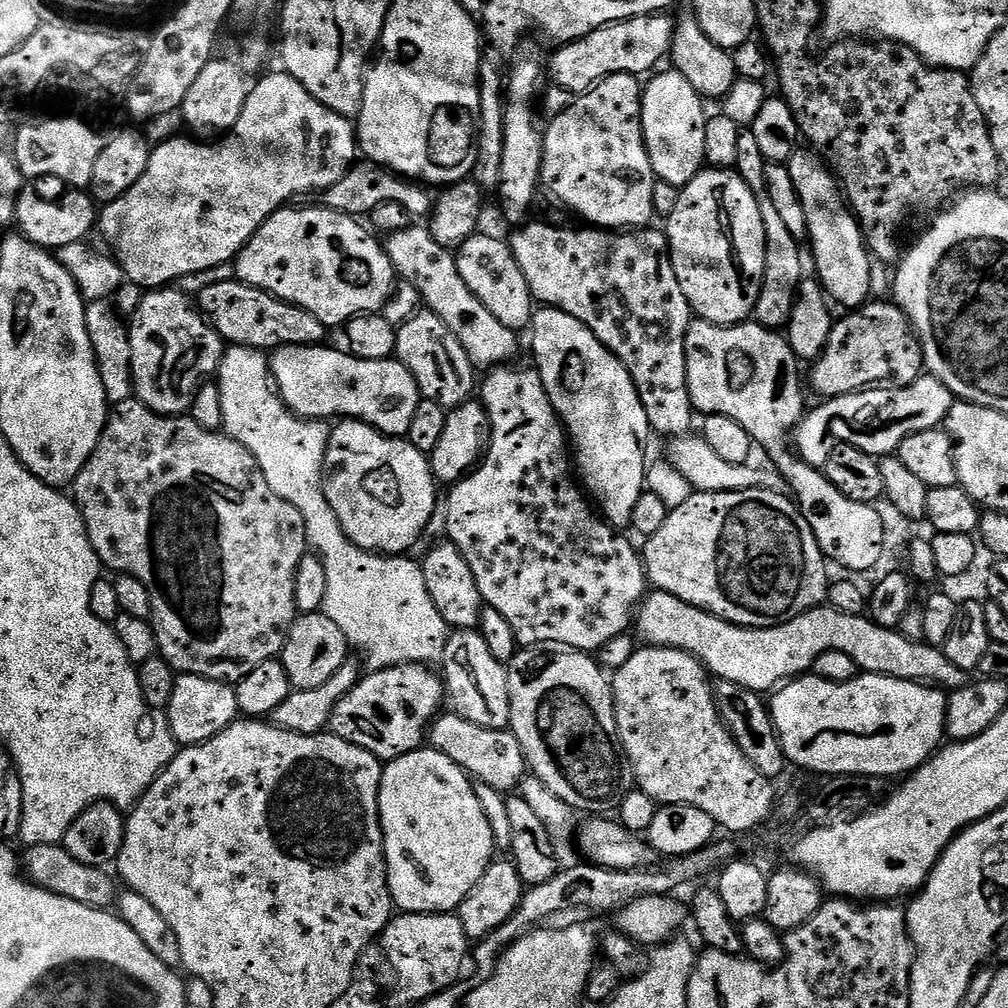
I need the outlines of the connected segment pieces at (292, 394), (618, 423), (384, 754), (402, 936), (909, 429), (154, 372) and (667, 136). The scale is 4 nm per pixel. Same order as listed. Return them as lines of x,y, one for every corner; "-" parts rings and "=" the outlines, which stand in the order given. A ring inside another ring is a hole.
291,344
285,348
277,348
271,353
270,375
284,405
295,415
305,418
351,418
361,420
363,424
378,429
386,436
407,437
410,418
414,418
414,410
418,410
418,402
422,399
410,370
406,370
406,366
395,358
363,360
347,350
339,352
336,348
328,347
299,348
=
540,306
535,309
530,325
530,333
532,332
532,352
536,355
534,367
540,373
542,378
542,386
546,390
546,394
550,398
550,402
554,406
556,415
560,418
560,423
564,425
564,431
567,439
570,441
571,451
574,453
574,464
578,469
579,479
584,479
583,487
586,489
587,495
594,501
595,507
598,509
599,515
603,516
607,523
611,524
617,530
624,530
631,525
634,518
634,506
638,502
638,498
646,490
644,484
644,443
650,437
650,429
648,427
648,419
646,418
646,410
642,406
642,402
638,398
638,390
634,386
634,382
630,378
630,374
626,370
626,366
622,366
622,362
609,348
600,341
599,338
582,322
578,322
578,318
574,318
570,314
566,314
557,308
=
415,662
410,664
395,664
393,668
383,668
380,672
368,672
362,679
358,681
355,686
350,689
348,693
342,698
342,702
338,702
338,706
334,706
334,714
330,718
328,723
328,728
330,729
331,735
342,738
346,742
350,742
354,746
359,748
365,748
370,754
374,754
382,762
387,762
390,760
396,760
400,756
405,756
407,752
415,752
425,743
426,737
429,735
430,729
432,727
432,721
436,719
437,716
441,715
442,707
440,708
440,703
445,703
446,700
446,684
439,675
436,676
432,673
433,669
426,664
417,664
=
405,912
393,915
384,927
382,947
396,971
399,983
408,984
409,998
419,1002
452,987
461,979
460,971
464,968
464,955
470,952
470,941
466,930
462,930
459,915
447,912
=
921,374
913,384
903,386
873,386
863,392
851,392
845,396
833,396
820,402
816,409
805,411
804,419
796,425
794,448
799,459
804,460
812,468
823,469
826,458
839,444
849,444
866,454
877,458
899,453
900,443
910,434
918,434
922,430
941,427
947,421
954,403
952,391
931,374
=
165,286
143,293
141,304
130,316
128,341
132,355
132,387
135,399
154,410
160,416
183,416
191,413
196,391
219,373
220,363
226,351
226,342
214,330
204,313
188,296
179,292
179,287
=
667,71
661,76
653,75
651,77
653,80
643,85
640,97
642,102
640,121
644,131
646,150
650,154
650,166
656,179
665,180
681,189
705,167
706,122
709,113
704,112
705,101
697,85
686,82
681,72

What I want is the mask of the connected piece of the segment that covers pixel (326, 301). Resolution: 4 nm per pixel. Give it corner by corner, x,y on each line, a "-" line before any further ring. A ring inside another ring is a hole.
285,206
273,214
250,238
250,242
246,242
234,261
235,279
266,290
279,300
310,310
310,314
314,314
314,318
318,318
318,322
322,322
328,330
338,327
339,324
340,327
347,325
356,316
383,313
398,279
385,245
381,241
379,244
375,240
377,237
367,227
364,229
360,225
363,223
355,216
347,216
327,206
292,207
296,206

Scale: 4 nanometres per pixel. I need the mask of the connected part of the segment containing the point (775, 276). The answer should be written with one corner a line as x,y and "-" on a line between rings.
759,154
751,155
740,155
734,170
740,175
742,182
746,182
746,186
750,186
750,190
756,196
756,201
760,203
760,213
766,230
766,266
764,267
762,290
758,294
754,320
755,323
761,324
764,328
784,330
787,329
788,319
794,310
796,296
800,293
800,283
806,278
804,256
800,253
802,244
801,241
794,238
794,234
790,234
789,228
782,223
778,209
774,207
774,201
770,198
770,190
766,186
768,161

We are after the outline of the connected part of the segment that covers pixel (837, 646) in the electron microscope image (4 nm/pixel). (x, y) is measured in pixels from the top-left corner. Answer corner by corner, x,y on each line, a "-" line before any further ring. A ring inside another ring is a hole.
652,590
645,595
634,617
634,632
640,640
644,639
641,641
645,645
690,652
700,659
701,664
713,677
720,676
716,678
729,684
741,684
742,687
761,694
771,693
777,686
805,675
815,665
817,658
827,652
850,654
861,673
914,680
917,684
935,686
941,690
963,688
970,680
969,673
958,670
958,666
954,666
954,662
946,658
943,647
924,640
911,640
895,628
878,626
867,615
842,614
827,606
811,608
798,618
787,620
786,623
773,628
744,628
741,624
731,624
730,621
704,612
701,608
690,606
682,602
682,598
674,598
674,594

